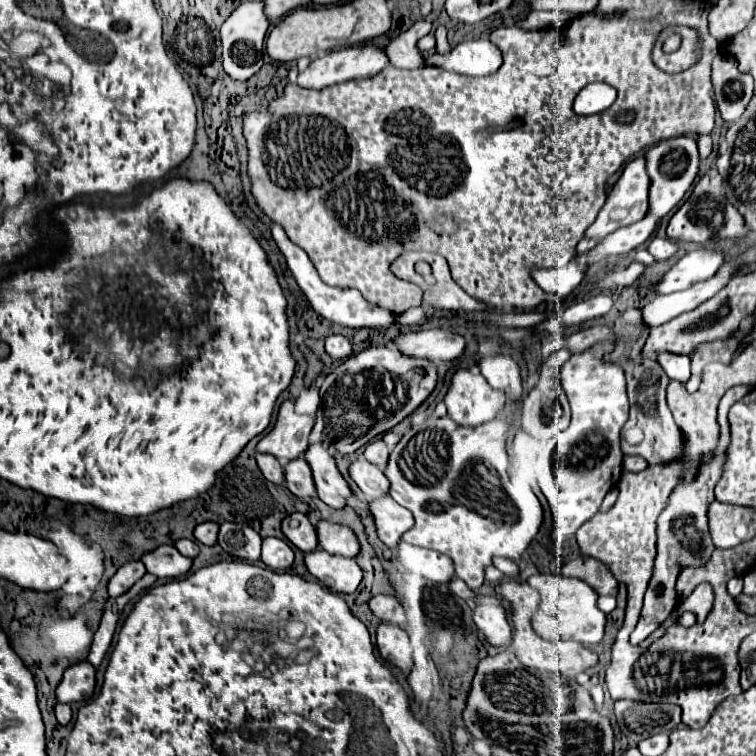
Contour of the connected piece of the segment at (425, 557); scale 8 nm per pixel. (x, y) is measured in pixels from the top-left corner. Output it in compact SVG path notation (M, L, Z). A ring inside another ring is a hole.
M400 541L400 545L398 545L398 559L406 569L420 573L422 577L426 577L434 583L448 585L456 577L454 563L450 557L446 557L438 551L410 545L406 541Z

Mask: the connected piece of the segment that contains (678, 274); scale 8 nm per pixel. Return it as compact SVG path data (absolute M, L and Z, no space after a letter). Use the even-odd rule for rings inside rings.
M696 249L686 253L654 287L658 293L674 293L710 279L724 263L722 249Z

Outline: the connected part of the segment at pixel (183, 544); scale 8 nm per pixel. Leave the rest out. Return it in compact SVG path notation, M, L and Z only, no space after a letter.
M178 539L174 545L176 545L176 549L178 549L182 555L186 555L186 557L190 557L190 559L194 559L194 557L198 555L198 545L196 545L196 541Z

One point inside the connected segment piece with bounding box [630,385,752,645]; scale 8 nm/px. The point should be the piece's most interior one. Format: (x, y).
(683, 538)

